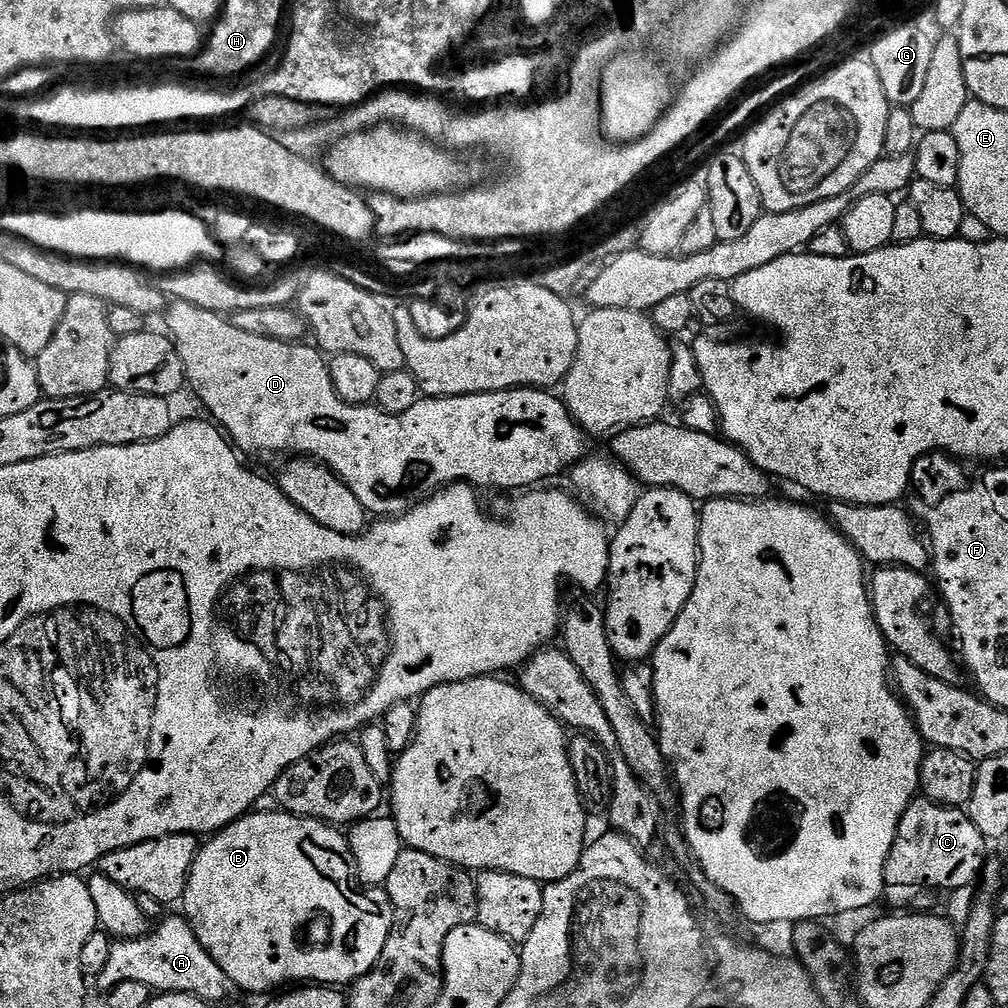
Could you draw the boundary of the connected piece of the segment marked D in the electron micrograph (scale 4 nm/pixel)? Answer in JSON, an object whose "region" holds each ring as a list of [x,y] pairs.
{"region":[[[181,300],[167,305],[167,316],[169,328],[167,328],[167,331],[174,337],[176,349],[182,358],[187,383],[190,388],[192,384],[197,398],[208,407],[209,414],[207,413],[207,415],[227,433],[231,443],[241,453],[249,452],[252,456],[276,456],[279,452],[289,452],[287,455],[292,458],[299,456],[315,458],[321,464],[326,465],[327,468],[331,468],[337,476],[342,477],[347,482],[350,490],[354,490],[358,502],[362,502],[362,506],[369,514],[375,514],[380,518],[395,518],[403,512],[409,512],[415,504],[422,503],[433,492],[438,492],[450,484],[467,482],[480,490],[485,490],[484,488],[520,488],[516,490],[528,490],[533,486],[543,485],[548,482],[543,482],[543,480],[548,480],[551,476],[558,475],[559,472],[565,471],[564,473],[567,473],[575,468],[581,460],[585,459],[590,452],[590,449],[588,449],[589,437],[584,429],[576,423],[576,419],[570,414],[567,404],[557,393],[555,396],[555,391],[552,390],[543,388],[507,388],[501,392],[475,392],[469,396],[433,396],[420,399],[417,404],[410,406],[410,410],[395,416],[375,406],[347,404],[338,394],[338,390],[334,390],[334,382],[330,378],[330,370],[328,369],[329,361],[326,359],[325,353],[311,343],[297,342],[291,344],[290,342],[278,342],[274,338],[258,338],[258,334],[246,334],[242,330],[238,330],[238,326],[234,326],[231,319],[225,318],[219,312],[198,310],[198,306],[190,306],[190,302],[182,302]]]}

